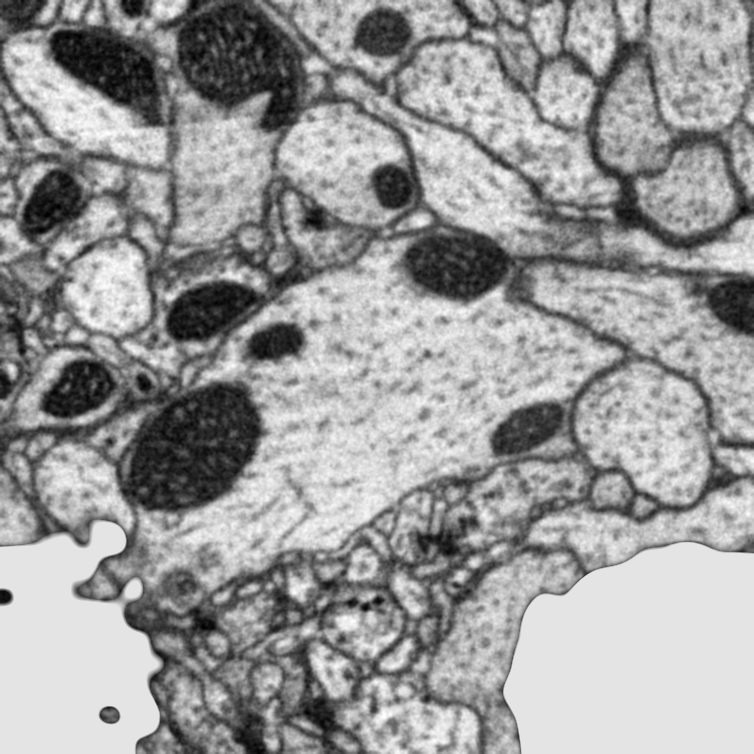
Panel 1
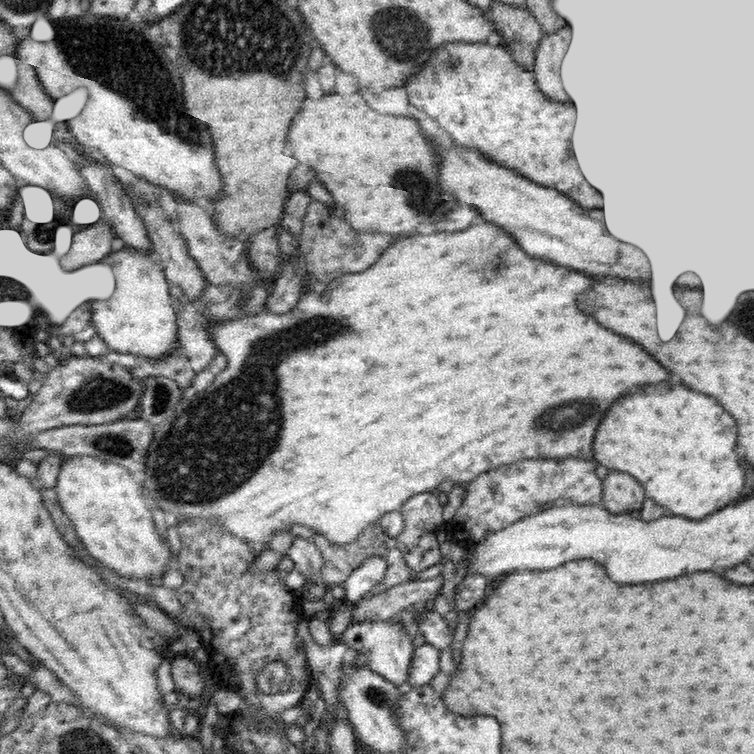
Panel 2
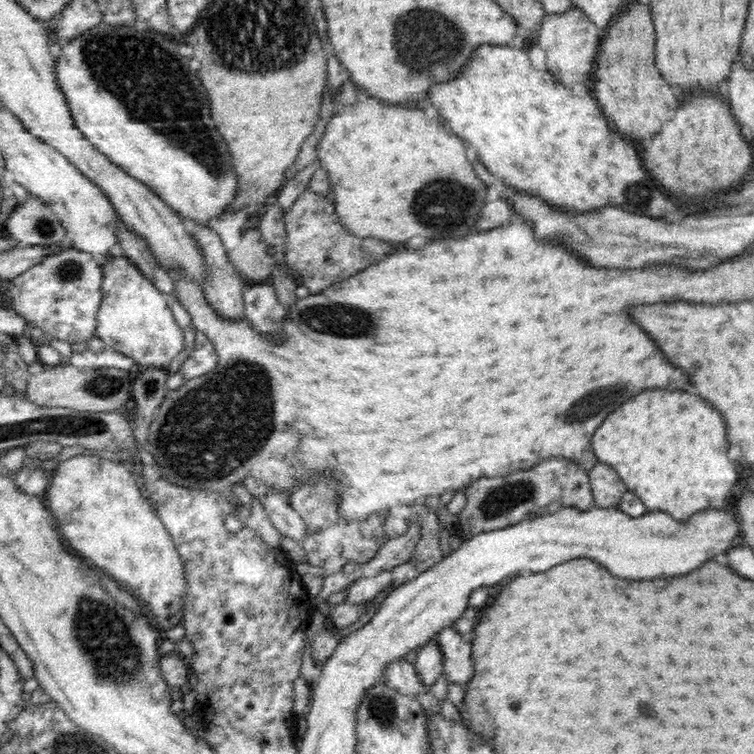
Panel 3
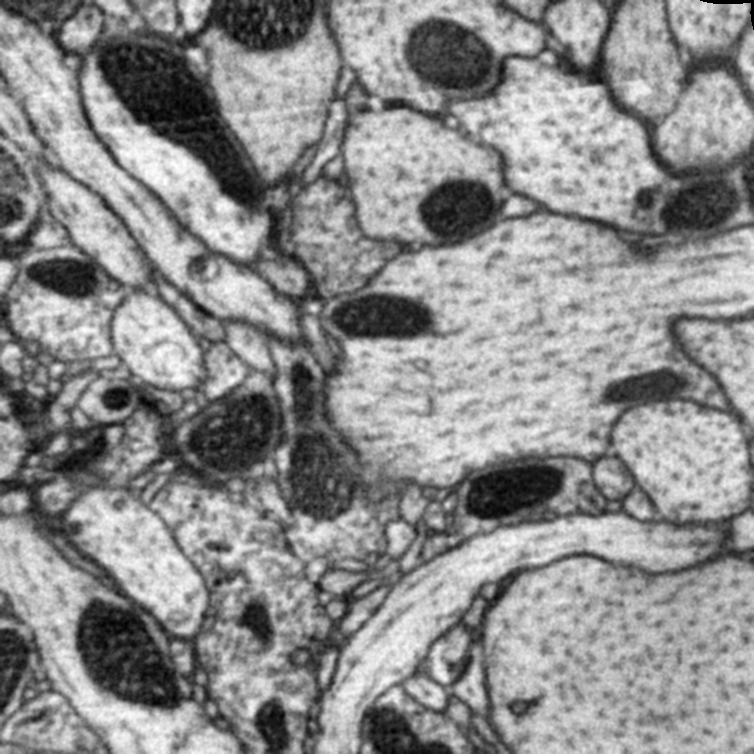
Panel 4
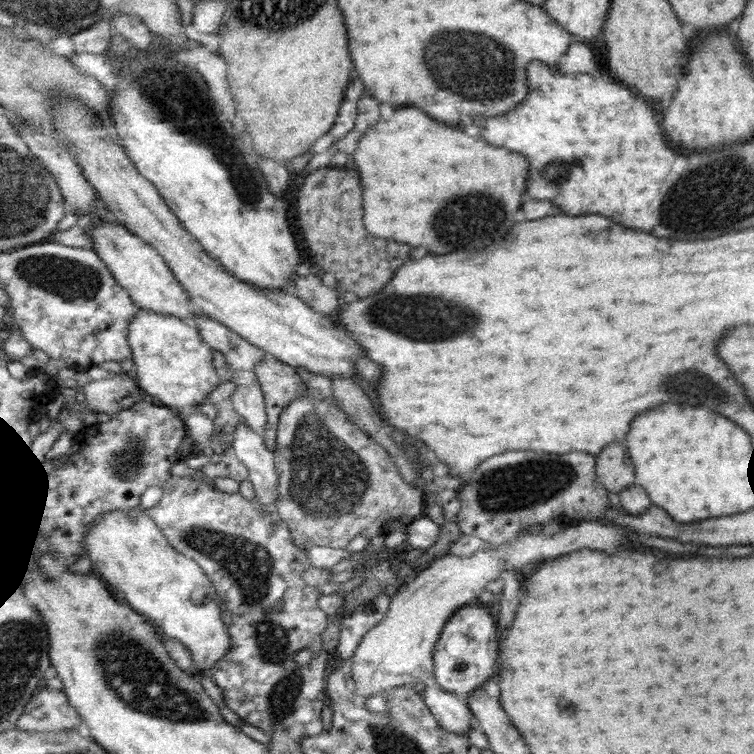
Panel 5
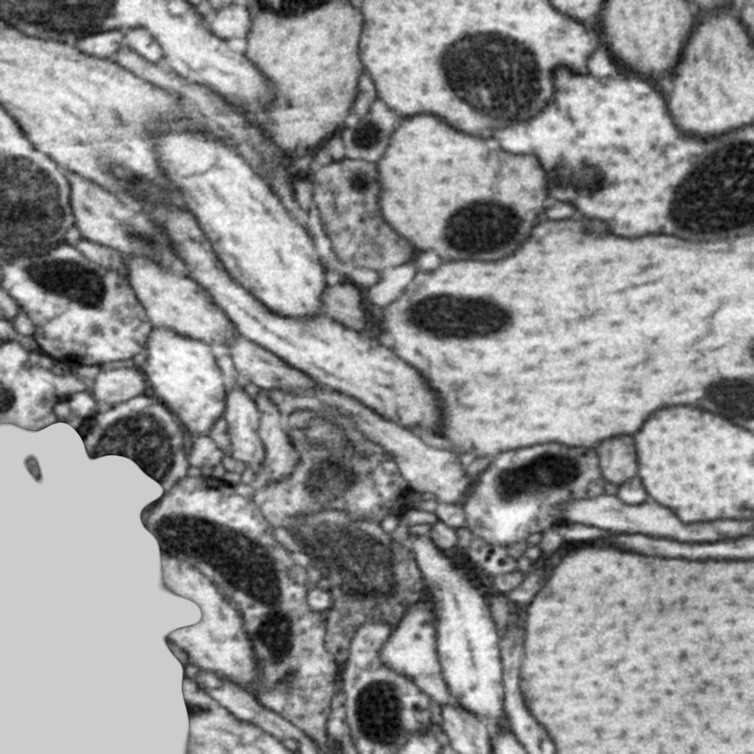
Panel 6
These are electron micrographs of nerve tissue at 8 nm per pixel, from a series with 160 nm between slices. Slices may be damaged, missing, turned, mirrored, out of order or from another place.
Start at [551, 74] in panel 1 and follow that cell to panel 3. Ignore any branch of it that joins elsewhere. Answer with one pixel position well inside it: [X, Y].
[572, 43]

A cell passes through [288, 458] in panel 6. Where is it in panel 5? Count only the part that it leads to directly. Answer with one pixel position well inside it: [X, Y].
[249, 403]

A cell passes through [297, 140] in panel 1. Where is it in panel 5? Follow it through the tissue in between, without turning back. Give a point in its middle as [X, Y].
[425, 184]

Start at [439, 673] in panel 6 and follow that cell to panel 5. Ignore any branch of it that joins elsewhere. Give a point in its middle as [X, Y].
[400, 651]

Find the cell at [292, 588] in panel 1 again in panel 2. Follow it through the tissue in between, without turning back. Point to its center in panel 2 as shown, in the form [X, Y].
[307, 559]

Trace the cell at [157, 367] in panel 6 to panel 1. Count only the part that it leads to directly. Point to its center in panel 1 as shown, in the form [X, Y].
[108, 289]

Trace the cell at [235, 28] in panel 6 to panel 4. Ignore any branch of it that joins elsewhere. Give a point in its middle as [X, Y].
[195, 3]

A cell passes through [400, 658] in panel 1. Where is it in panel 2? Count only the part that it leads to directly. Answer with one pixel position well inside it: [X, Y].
[426, 664]

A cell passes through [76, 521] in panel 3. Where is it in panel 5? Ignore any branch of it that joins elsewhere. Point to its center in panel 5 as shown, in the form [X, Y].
[131, 553]

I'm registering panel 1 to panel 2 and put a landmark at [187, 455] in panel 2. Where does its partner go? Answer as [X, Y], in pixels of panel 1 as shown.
[180, 458]

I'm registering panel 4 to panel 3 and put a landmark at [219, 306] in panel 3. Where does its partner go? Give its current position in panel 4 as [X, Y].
[230, 315]

